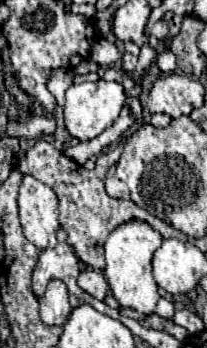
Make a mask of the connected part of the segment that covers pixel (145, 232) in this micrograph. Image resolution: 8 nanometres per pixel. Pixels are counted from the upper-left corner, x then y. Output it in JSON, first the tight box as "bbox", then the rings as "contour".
{"bbox":[104,219,162,315],"contour":[[[130,219],[128,223],[122,223],[106,239],[106,243],[104,243],[104,249],[106,249],[104,277],[110,285],[112,295],[116,297],[116,301],[122,307],[130,307],[130,309],[136,309],[146,315],[156,311],[156,303],[158,303],[160,295],[158,295],[158,285],[152,277],[152,257],[160,245],[162,245],[162,235],[152,225],[148,225],[140,219]]]}

